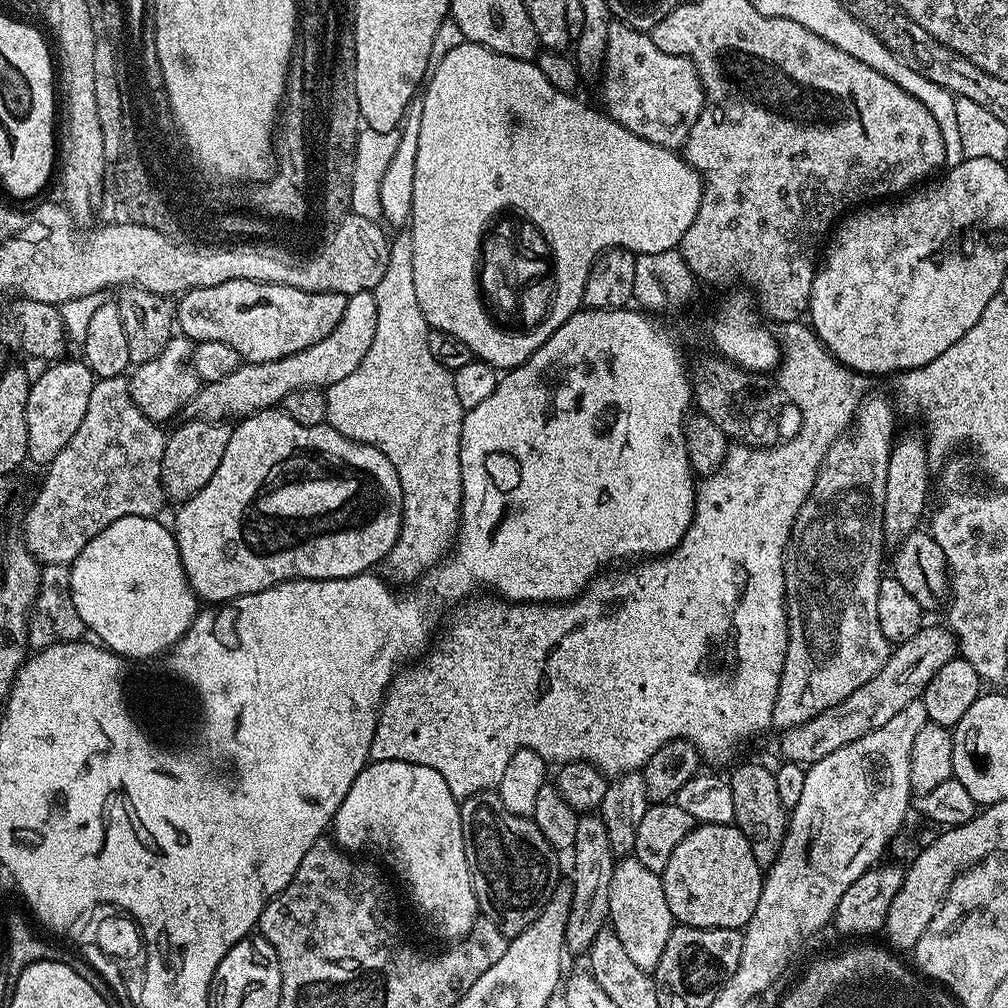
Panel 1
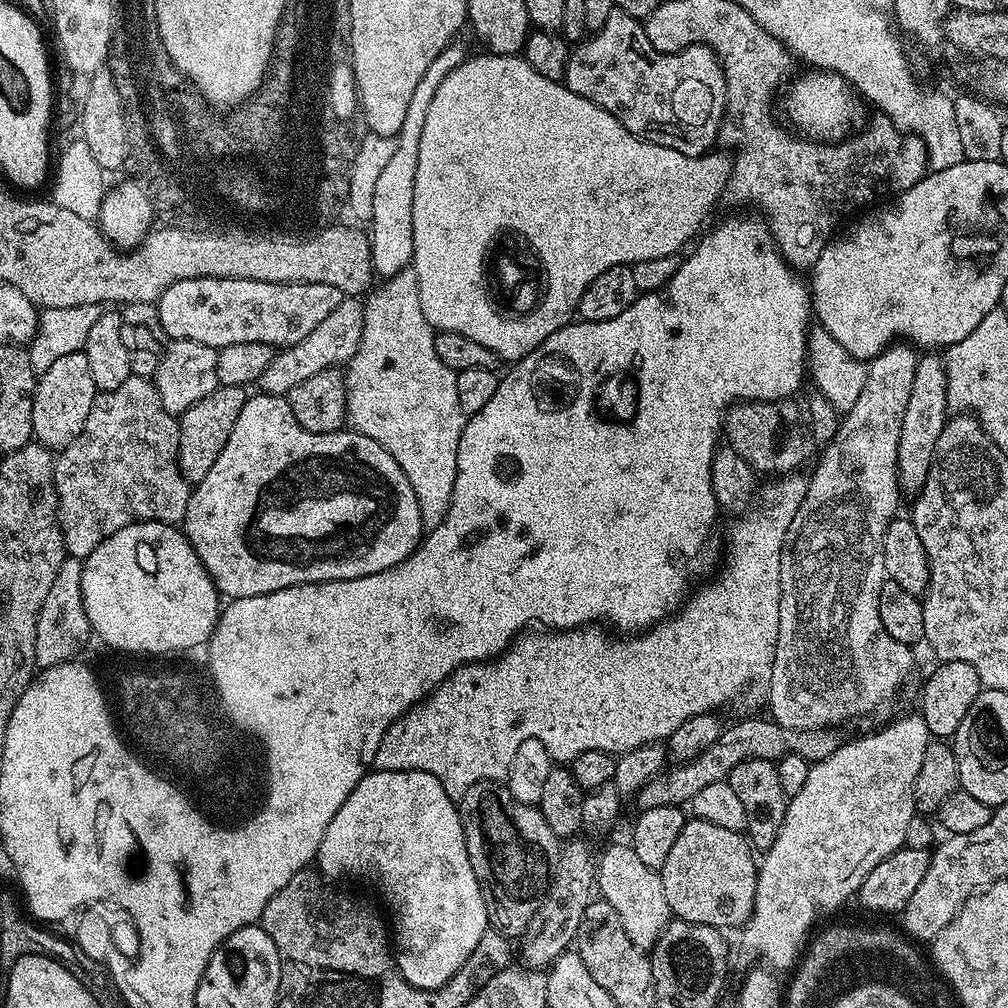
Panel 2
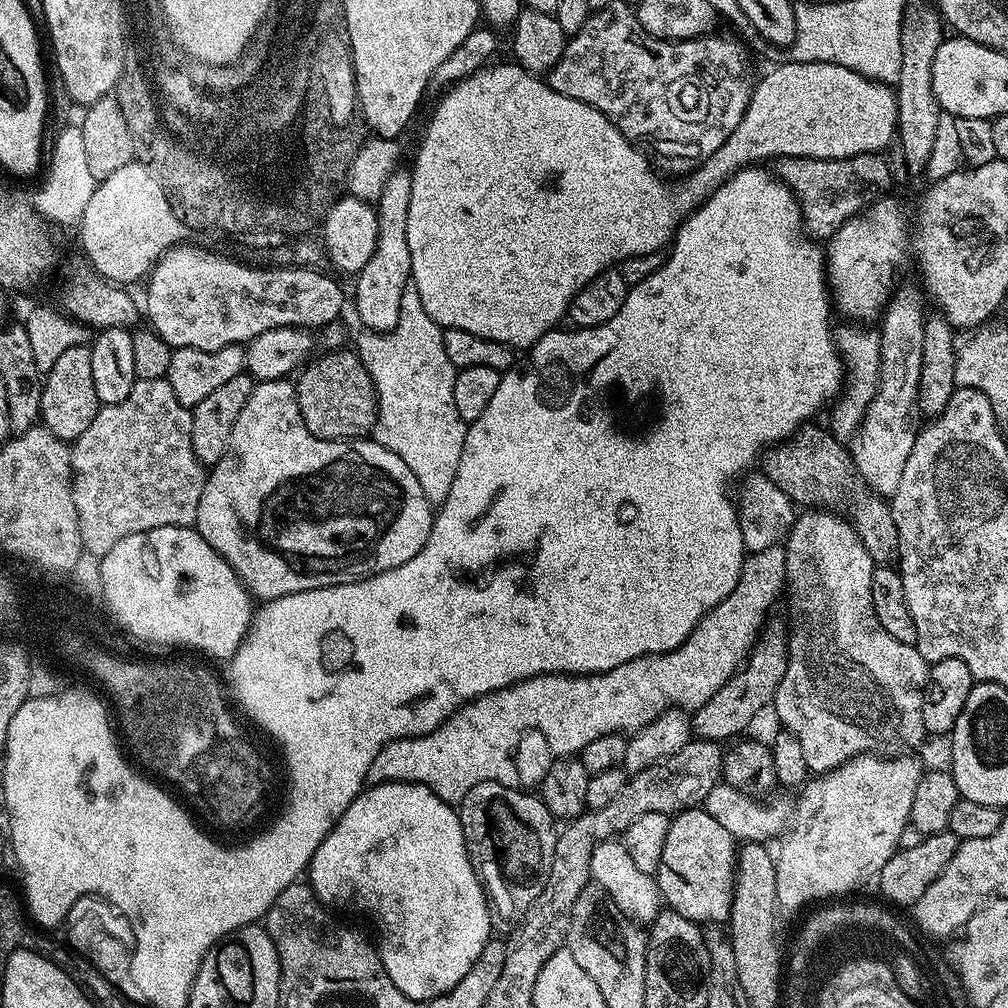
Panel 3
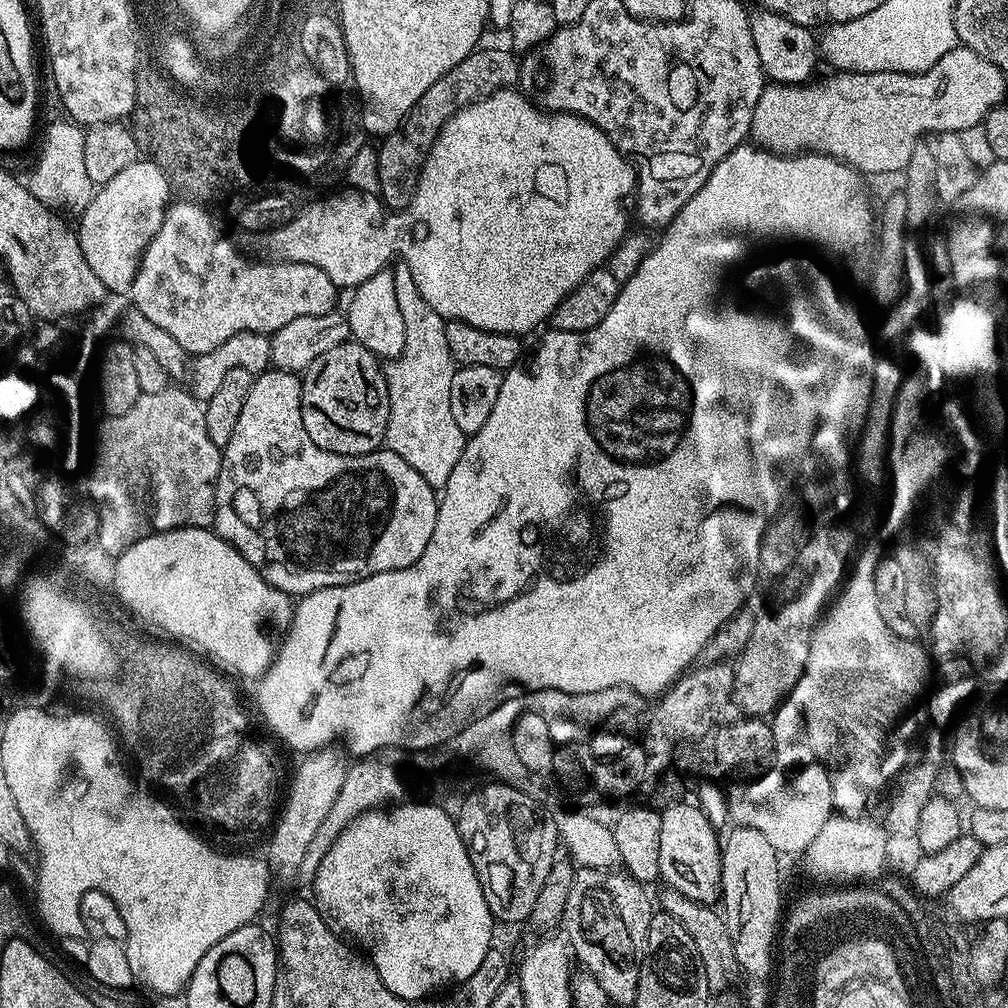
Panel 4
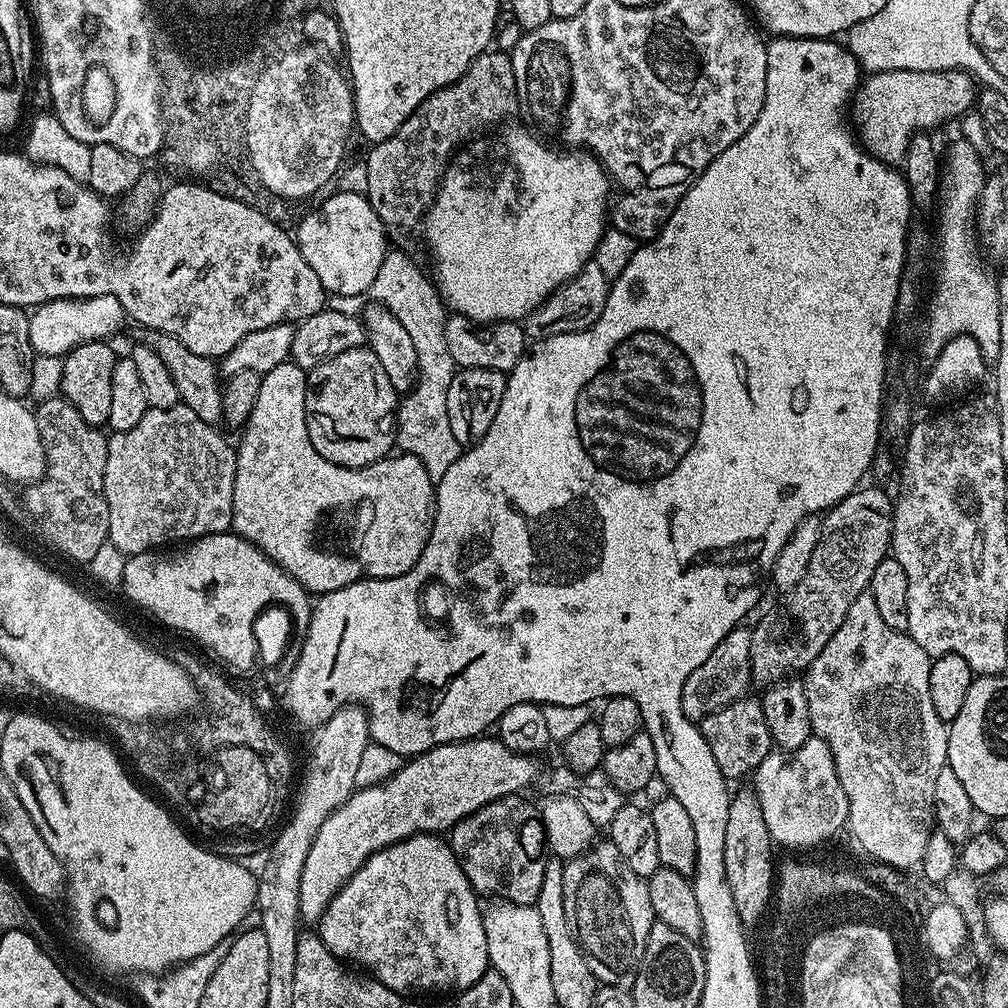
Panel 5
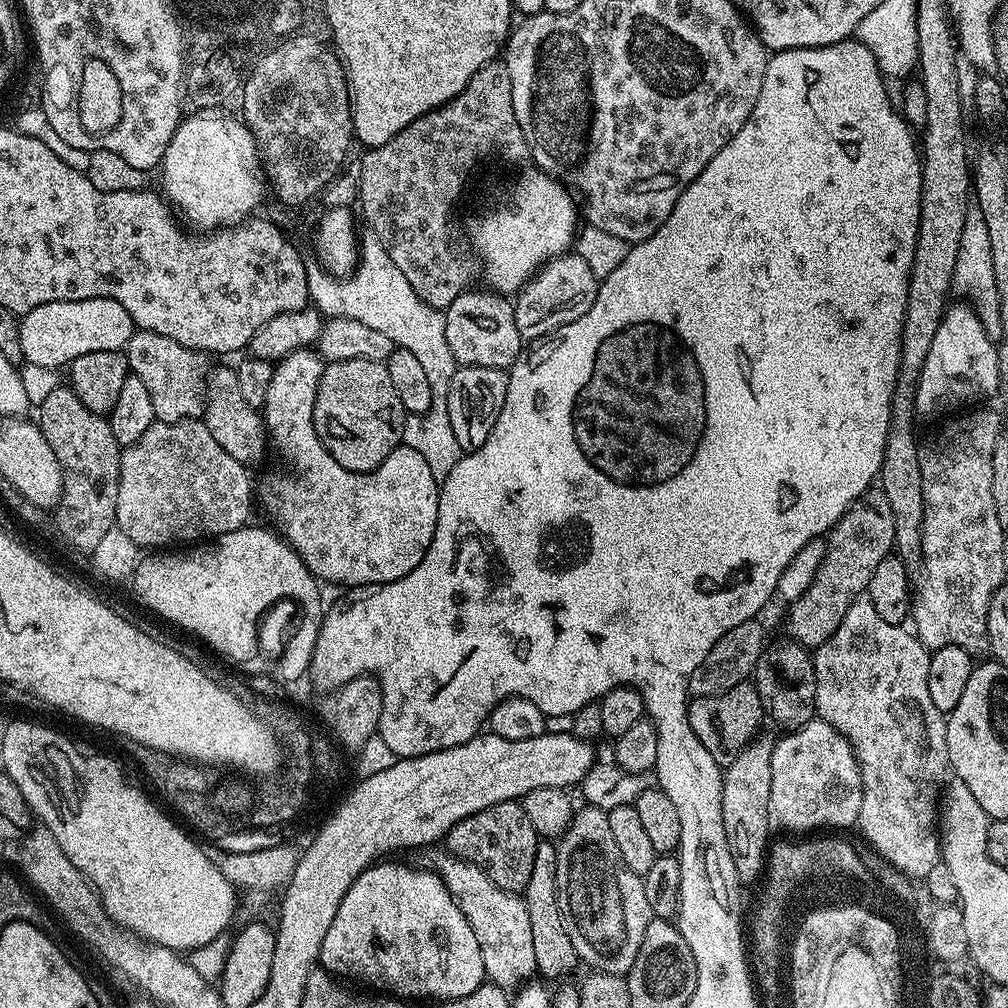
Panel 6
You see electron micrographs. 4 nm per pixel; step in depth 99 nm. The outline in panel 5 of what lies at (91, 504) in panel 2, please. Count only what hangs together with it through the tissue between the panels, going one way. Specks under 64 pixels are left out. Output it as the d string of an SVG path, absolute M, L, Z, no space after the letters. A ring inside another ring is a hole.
M185 404L172 408L149 408L130 430L108 436L104 493L109 506L107 543L118 546L125 557L159 549L171 540L191 542L201 536L226 532L232 526L236 449L224 441L219 427L204 424Z

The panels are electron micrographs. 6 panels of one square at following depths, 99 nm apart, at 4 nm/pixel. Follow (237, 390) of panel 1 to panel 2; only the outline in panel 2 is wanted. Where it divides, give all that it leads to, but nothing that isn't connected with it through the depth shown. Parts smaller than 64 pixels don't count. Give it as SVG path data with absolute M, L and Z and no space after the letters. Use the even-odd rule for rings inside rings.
M346 298L342 302L338 302L338 306L331 314L316 329L310 330L310 334L306 334L306 338L302 338L302 342L292 344L289 348L281 348L273 355L270 366L266 366L266 370L262 370L260 375L259 391L268 392L272 396L287 396L294 386L298 386L299 383L305 382L308 378L313 378L320 371L339 369L341 366L347 365L348 361L354 358L354 354L362 342L363 325L364 305L359 299Z

